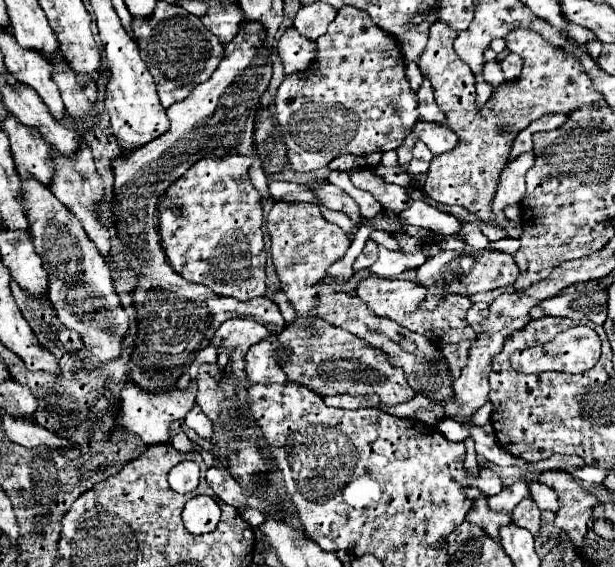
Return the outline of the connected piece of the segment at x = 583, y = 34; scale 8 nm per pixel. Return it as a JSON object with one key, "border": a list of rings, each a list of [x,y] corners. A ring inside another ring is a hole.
{"border":[[[571,23],[569,25],[569,37],[575,41],[575,43],[579,43],[579,45],[585,45],[587,41],[597,41],[597,35],[591,31],[591,29],[585,29],[585,27],[581,27],[581,25],[575,25],[575,23]]]}

